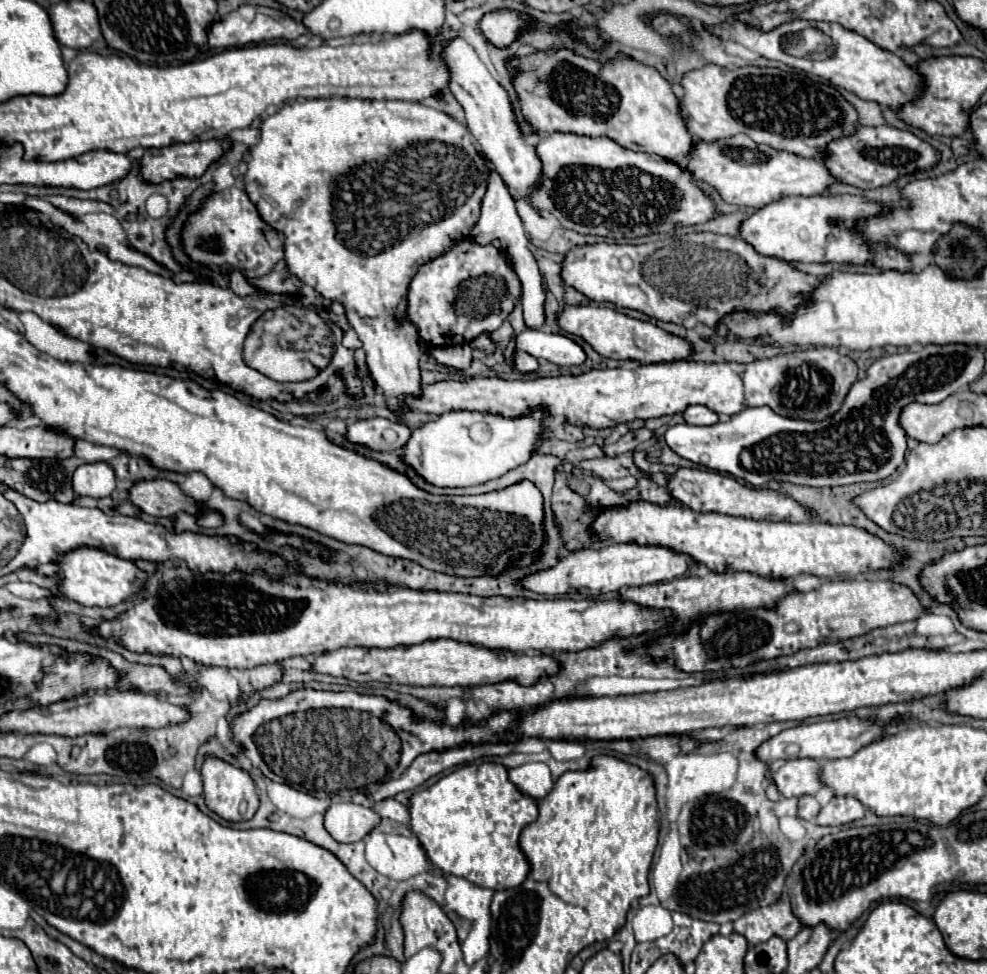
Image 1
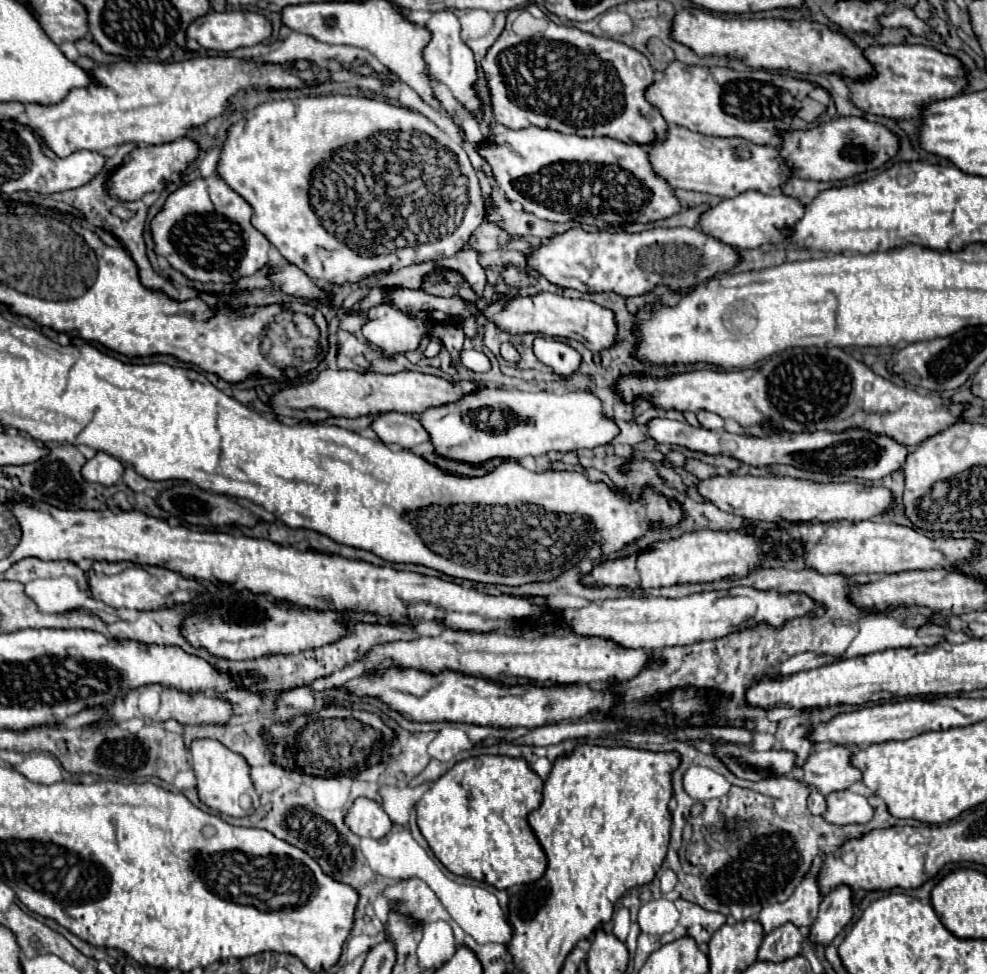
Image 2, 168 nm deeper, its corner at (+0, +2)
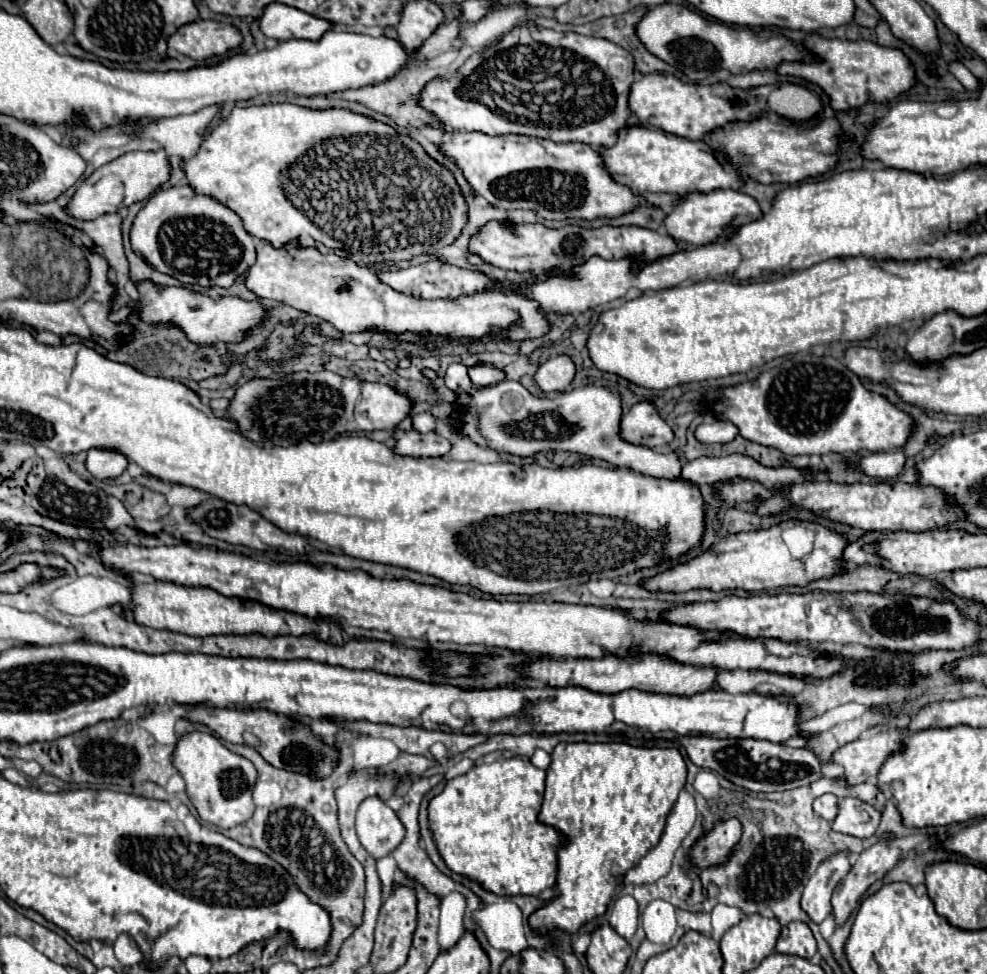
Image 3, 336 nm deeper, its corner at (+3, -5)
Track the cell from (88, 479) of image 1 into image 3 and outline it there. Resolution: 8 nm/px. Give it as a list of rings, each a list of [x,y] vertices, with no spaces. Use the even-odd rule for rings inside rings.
[[[91,448],[91,452],[87,452],[87,468],[99,480],[121,476],[127,462],[127,456],[121,452],[111,452],[109,448]]]

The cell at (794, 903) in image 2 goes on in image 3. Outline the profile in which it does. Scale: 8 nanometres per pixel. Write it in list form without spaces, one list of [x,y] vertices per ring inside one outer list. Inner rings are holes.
[[[847,850],[833,852],[819,864],[801,898],[801,908],[813,918],[813,922],[821,924],[831,914],[831,894],[849,870],[851,862]]]

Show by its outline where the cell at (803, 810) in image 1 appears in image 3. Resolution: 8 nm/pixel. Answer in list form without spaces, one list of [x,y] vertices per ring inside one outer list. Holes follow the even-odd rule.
[[[823,794],[813,802],[813,810],[825,820],[833,820],[837,816],[837,802],[839,798],[835,794]]]

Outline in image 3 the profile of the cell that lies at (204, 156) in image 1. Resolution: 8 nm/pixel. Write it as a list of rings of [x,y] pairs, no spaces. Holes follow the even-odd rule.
[[[163,150],[157,152],[127,152],[99,170],[95,170],[73,194],[67,204],[67,214],[77,220],[95,220],[107,212],[121,212],[131,202],[141,202],[151,196],[155,188],[169,180],[169,162]]]

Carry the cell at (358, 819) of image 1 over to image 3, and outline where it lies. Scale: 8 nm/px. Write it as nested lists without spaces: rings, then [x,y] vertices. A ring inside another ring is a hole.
[[[369,796],[357,808],[357,836],[373,858],[383,858],[401,844],[405,828],[395,810],[379,796]]]

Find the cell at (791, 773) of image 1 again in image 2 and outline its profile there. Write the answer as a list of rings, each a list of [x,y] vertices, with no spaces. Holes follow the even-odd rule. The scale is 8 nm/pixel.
[[[834,743],[817,744],[802,765],[804,777],[800,781],[822,795],[844,791],[852,783],[860,781],[860,771],[850,765],[850,757],[850,747]]]

